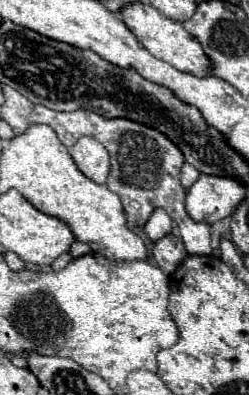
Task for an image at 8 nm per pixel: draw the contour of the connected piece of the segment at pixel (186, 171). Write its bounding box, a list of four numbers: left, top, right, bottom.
[181,162,199,188]

